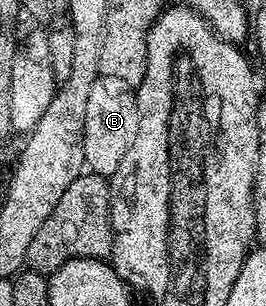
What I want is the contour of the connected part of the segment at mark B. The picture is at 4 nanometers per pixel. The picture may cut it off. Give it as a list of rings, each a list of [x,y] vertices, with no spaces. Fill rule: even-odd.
[[[100,77],[93,81],[93,90],[85,105],[85,129],[83,130],[83,162],[96,175],[110,177],[117,173],[125,153],[133,145],[139,128],[139,106],[135,91],[126,83]]]

